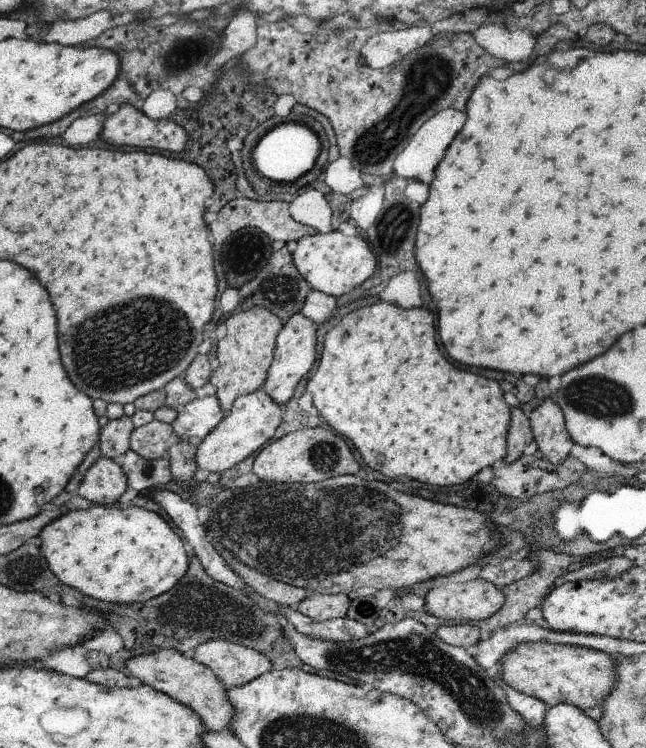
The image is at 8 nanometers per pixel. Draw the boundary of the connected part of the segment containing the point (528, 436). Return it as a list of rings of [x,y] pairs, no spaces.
[[[511,408],[511,424],[509,424],[509,432],[507,432],[507,454],[505,454],[503,462],[505,464],[515,462],[531,440],[533,440],[533,432],[531,432],[527,414],[521,412],[521,408]]]

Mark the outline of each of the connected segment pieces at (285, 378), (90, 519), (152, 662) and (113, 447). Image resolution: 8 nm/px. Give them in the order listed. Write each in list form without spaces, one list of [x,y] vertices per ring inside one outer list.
[[[293,314],[283,328],[279,330],[277,338],[275,338],[275,350],[273,350],[273,360],[271,366],[267,370],[267,378],[261,386],[261,390],[281,408],[285,408],[285,402],[289,402],[295,384],[301,380],[301,376],[311,368],[313,360],[315,360],[315,332],[317,328],[313,328],[311,320],[305,318],[303,314]]]
[[[93,506],[89,510],[73,510],[47,524],[39,536],[41,556],[59,582],[105,602],[145,602],[173,588],[185,578],[189,568],[189,552],[181,538],[145,508],[113,508]]]
[[[161,650],[157,654],[131,658],[127,660],[125,668],[127,668],[127,676],[135,676],[143,686],[151,686],[153,690],[165,694],[173,702],[189,708],[199,718],[201,726],[207,732],[223,732],[223,730],[233,732],[231,720],[235,708],[227,698],[229,688],[207,666],[197,664],[191,656],[183,656],[177,650]]]
[[[121,416],[117,420],[109,420],[101,432],[99,432],[99,448],[101,456],[113,460],[115,456],[121,456],[129,450],[129,436],[135,428],[131,426],[129,416]]]

